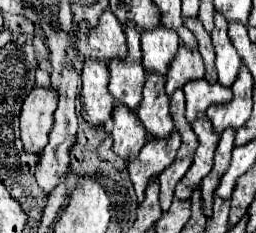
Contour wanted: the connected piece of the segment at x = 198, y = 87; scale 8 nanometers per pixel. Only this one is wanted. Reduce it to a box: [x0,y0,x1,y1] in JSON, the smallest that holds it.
[185,77,233,123]

